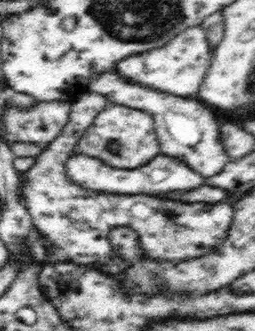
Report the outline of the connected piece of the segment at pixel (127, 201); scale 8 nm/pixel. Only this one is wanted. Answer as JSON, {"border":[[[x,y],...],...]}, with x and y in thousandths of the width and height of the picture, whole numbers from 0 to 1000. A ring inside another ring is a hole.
{"border":[[[325,275],[302,302],[278,308],[271,363],[239,393],[239,405],[176,441],[141,474],[133,502],[82,523],[90,550],[90,598],[106,610],[106,634],[129,659],[145,698],[184,722],[188,764],[169,795],[275,792],[380,810],[396,822],[475,822],[498,810],[490,792],[451,792],[443,749],[420,725],[420,707],[451,683],[506,683],[545,707],[553,749],[576,779],[624,785],[749,789],[859,749],[906,683],[922,634],[910,607],[859,613],[725,613],[631,595],[592,592],[443,592],[443,586],[365,586],[318,574],[263,520],[263,480],[286,444],[361,378],[369,356],[427,317],[396,284]],[[357,792],[357,798],[349,798]],[[380,792],[380,798],[365,798]],[[412,798],[412,804],[388,804]]]}

